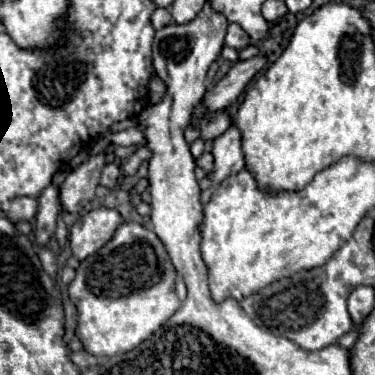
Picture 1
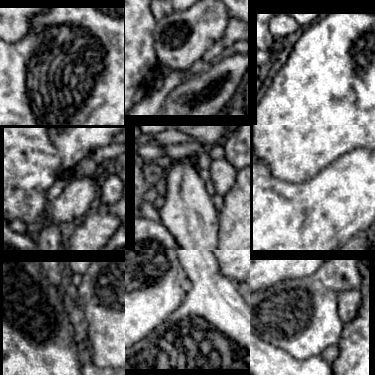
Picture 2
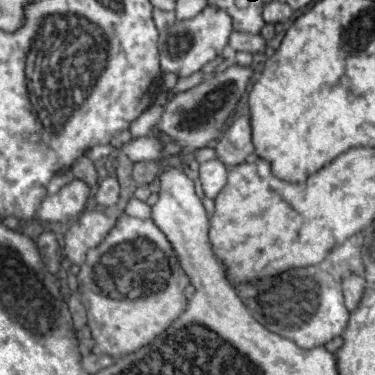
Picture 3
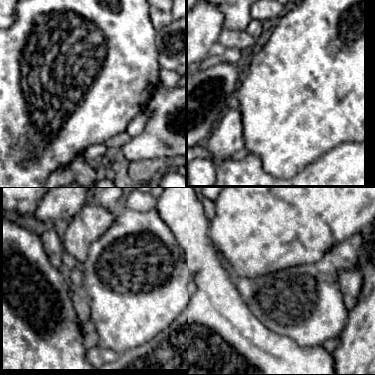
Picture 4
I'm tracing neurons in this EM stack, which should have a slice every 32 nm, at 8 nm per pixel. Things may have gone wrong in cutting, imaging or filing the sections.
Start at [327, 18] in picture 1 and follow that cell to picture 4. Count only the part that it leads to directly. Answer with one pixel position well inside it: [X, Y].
[324, 79]

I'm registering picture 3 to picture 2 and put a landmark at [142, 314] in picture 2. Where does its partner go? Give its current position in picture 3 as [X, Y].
[143, 321]

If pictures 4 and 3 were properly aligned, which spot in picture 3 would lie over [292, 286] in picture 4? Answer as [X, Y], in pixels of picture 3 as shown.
[292, 287]

